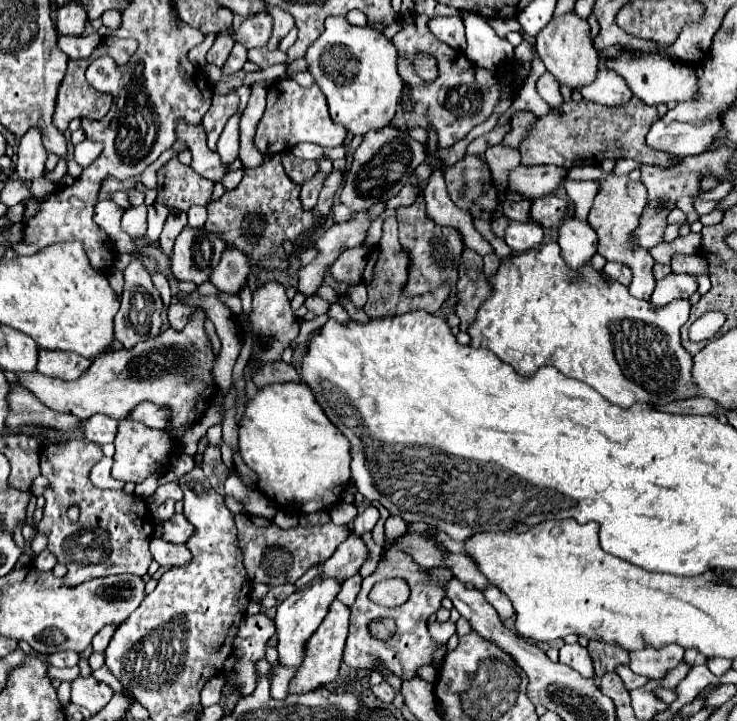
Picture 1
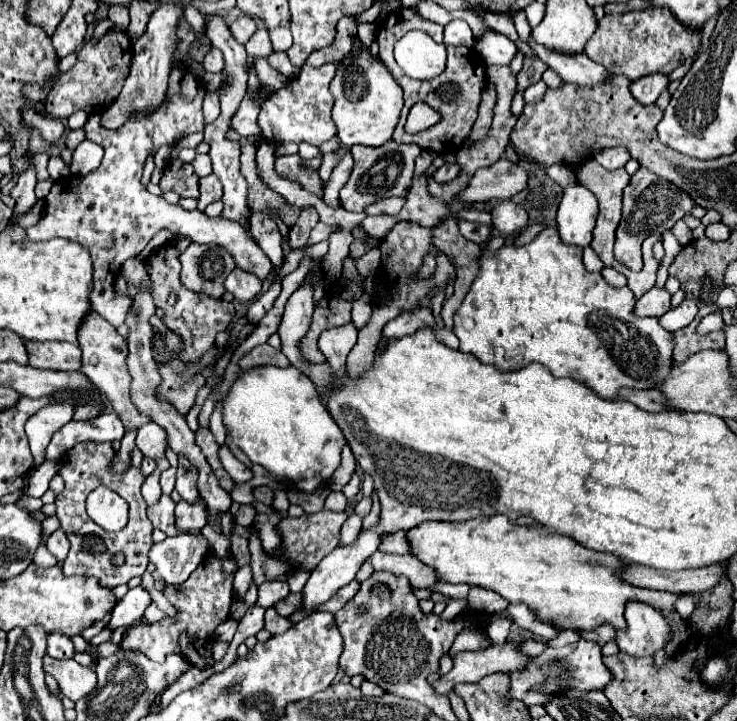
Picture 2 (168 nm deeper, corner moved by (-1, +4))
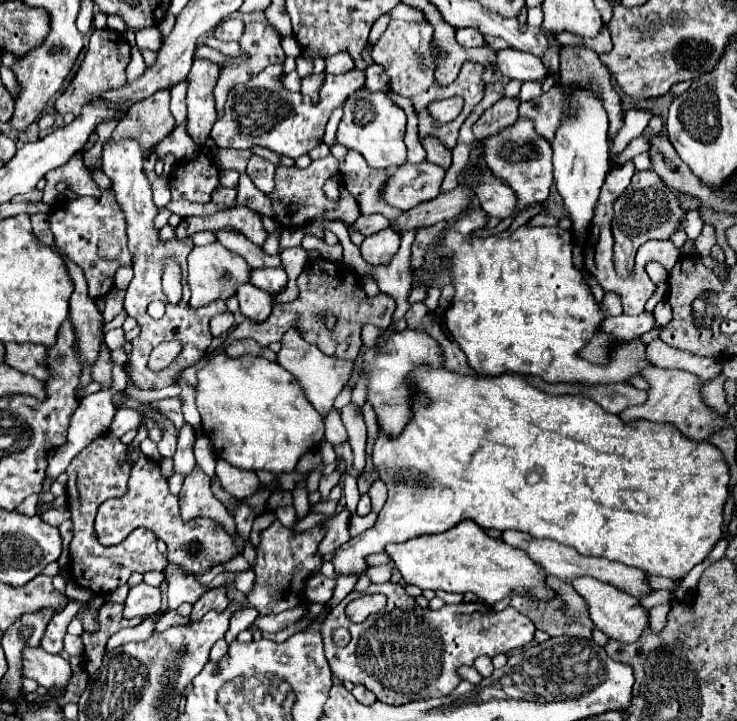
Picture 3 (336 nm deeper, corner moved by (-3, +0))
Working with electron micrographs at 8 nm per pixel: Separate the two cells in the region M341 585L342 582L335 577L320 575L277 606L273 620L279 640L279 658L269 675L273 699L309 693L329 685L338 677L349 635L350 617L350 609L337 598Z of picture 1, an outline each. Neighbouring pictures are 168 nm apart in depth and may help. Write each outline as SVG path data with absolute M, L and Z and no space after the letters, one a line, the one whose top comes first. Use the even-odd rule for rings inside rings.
M318 576L317 580L311 581L305 587L297 589L291 593L278 605L277 612L273 618L279 643L277 650L279 653L278 663L273 666L270 672L271 688L270 693L273 699L285 699L289 697L288 686L290 679L295 675L295 671L302 664L306 641L318 629L324 616L328 614L334 599L340 591L342 582L335 577Z
M334 599L329 607L328 614L324 616L322 623L314 633L307 639L302 664L295 671L295 675L290 679L288 686L289 694L309 693L323 686L338 677L341 670L341 664L345 643L349 635L349 617L350 609Z

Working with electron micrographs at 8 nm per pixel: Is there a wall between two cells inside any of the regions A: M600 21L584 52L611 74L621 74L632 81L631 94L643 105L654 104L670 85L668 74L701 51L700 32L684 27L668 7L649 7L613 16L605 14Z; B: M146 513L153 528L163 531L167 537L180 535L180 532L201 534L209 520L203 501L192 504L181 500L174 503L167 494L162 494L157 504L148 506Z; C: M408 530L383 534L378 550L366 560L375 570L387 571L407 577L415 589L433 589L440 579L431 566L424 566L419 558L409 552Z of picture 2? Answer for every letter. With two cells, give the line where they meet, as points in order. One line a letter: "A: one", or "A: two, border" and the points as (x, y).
A: two, border (667, 74), (661, 71), (650, 72), (639, 76), (632, 82)
B: two, border (176, 503), (173, 510), (173, 521), (180, 531)
C: two, border (378, 550), (397, 554), (408, 552)

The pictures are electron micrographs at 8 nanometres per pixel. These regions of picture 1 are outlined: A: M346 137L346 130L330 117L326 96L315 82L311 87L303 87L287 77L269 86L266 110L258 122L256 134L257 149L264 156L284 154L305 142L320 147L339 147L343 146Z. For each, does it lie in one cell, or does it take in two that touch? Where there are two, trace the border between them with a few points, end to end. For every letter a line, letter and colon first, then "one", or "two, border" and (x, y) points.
A: one

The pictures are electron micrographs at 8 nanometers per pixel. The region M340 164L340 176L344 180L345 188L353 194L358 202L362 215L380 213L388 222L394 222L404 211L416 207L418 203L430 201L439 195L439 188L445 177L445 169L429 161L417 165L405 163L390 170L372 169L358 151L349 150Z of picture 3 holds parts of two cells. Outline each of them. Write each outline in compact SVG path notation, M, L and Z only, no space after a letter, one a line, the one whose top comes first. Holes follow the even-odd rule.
M349 150L340 164L340 176L345 188L353 194L362 215L380 213L388 222L394 222L404 211L391 208L381 198L381 189L388 178L388 170L372 169L358 151Z
M427 160L417 165L406 162L388 170L381 198L391 208L408 211L418 203L435 199L444 177L445 169Z

